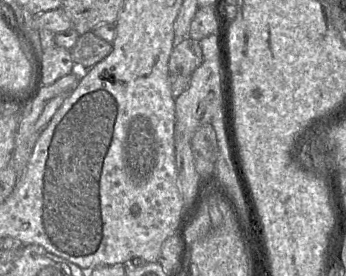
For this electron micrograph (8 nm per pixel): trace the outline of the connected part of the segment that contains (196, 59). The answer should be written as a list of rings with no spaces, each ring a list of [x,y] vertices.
[[[190,37],[178,39],[168,61],[169,75],[191,76],[203,61],[199,41]]]

